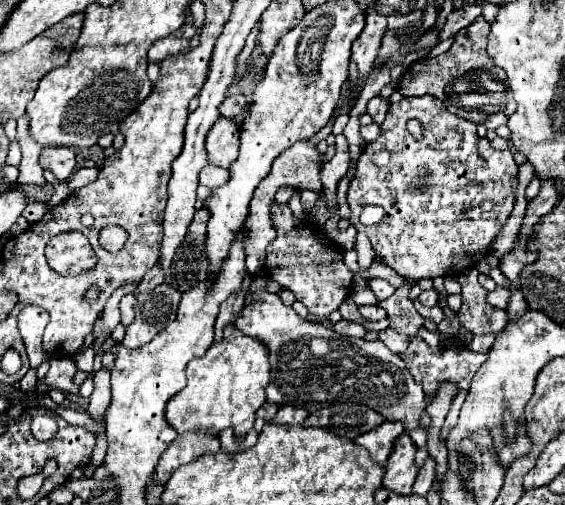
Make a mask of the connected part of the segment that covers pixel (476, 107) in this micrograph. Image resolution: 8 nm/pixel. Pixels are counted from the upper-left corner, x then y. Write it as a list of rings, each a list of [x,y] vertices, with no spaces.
[[[477,16],[475,22],[471,22],[467,28],[459,30],[455,34],[453,46],[437,56],[437,58],[423,58],[419,62],[413,62],[407,72],[401,78],[401,84],[397,86],[403,96],[425,96],[431,94],[447,106],[447,110],[459,118],[471,120],[475,124],[485,124],[489,130],[495,130],[503,124],[507,124],[509,116],[515,112],[515,100],[509,94],[507,86],[493,86],[491,74],[493,74],[493,60],[487,56],[487,36],[489,36],[489,24]]]

